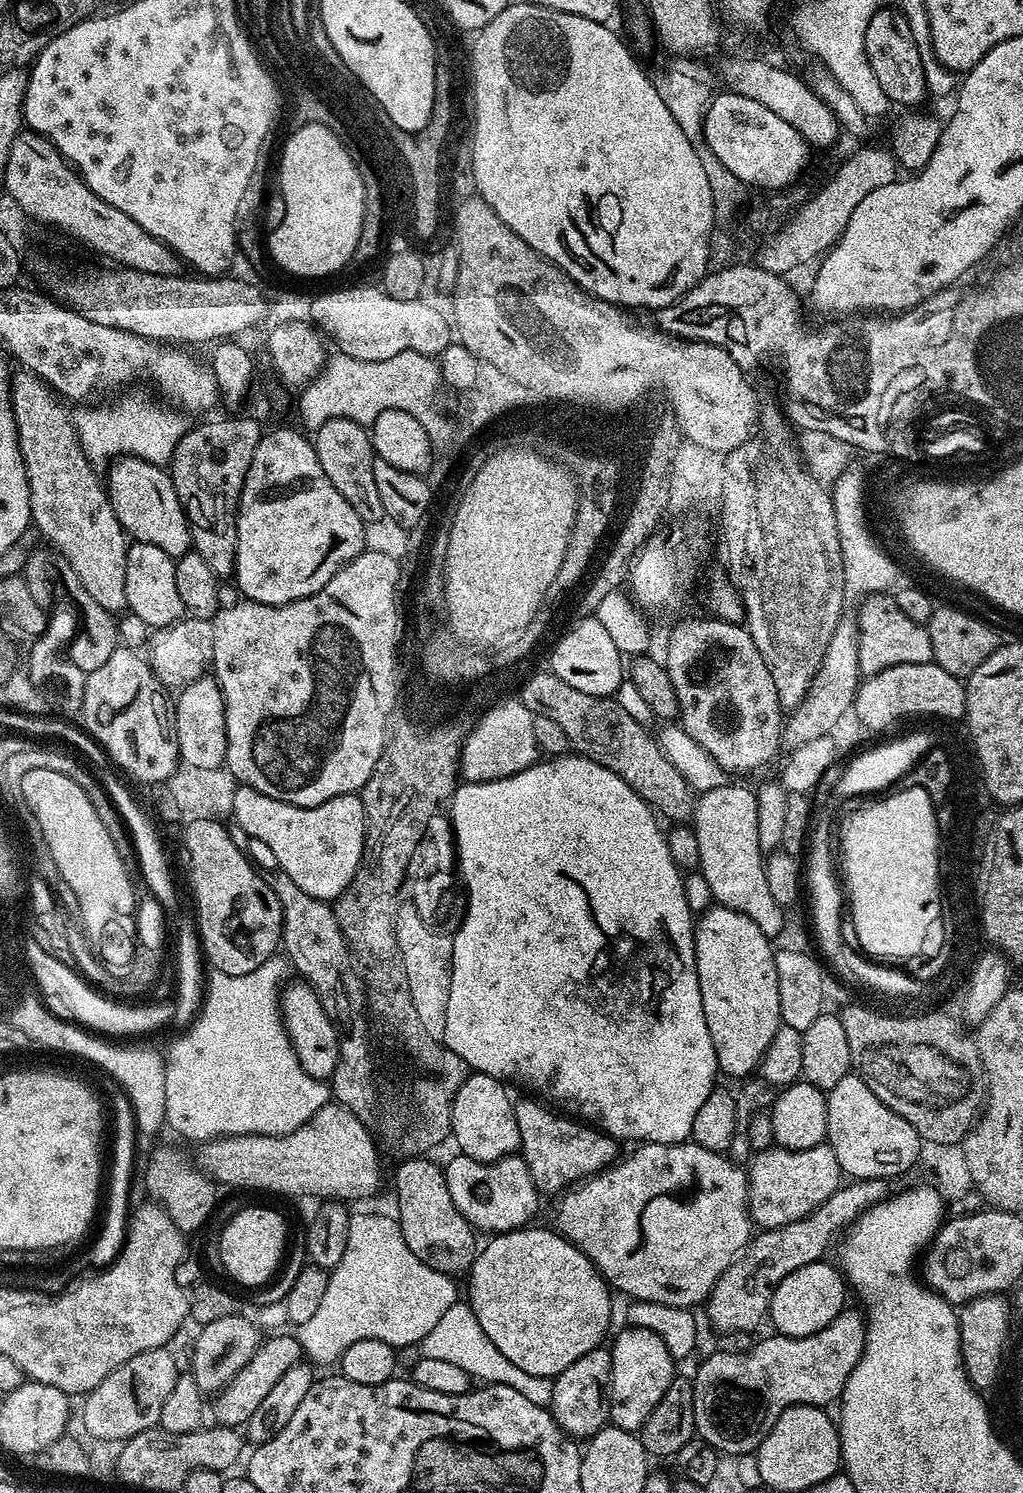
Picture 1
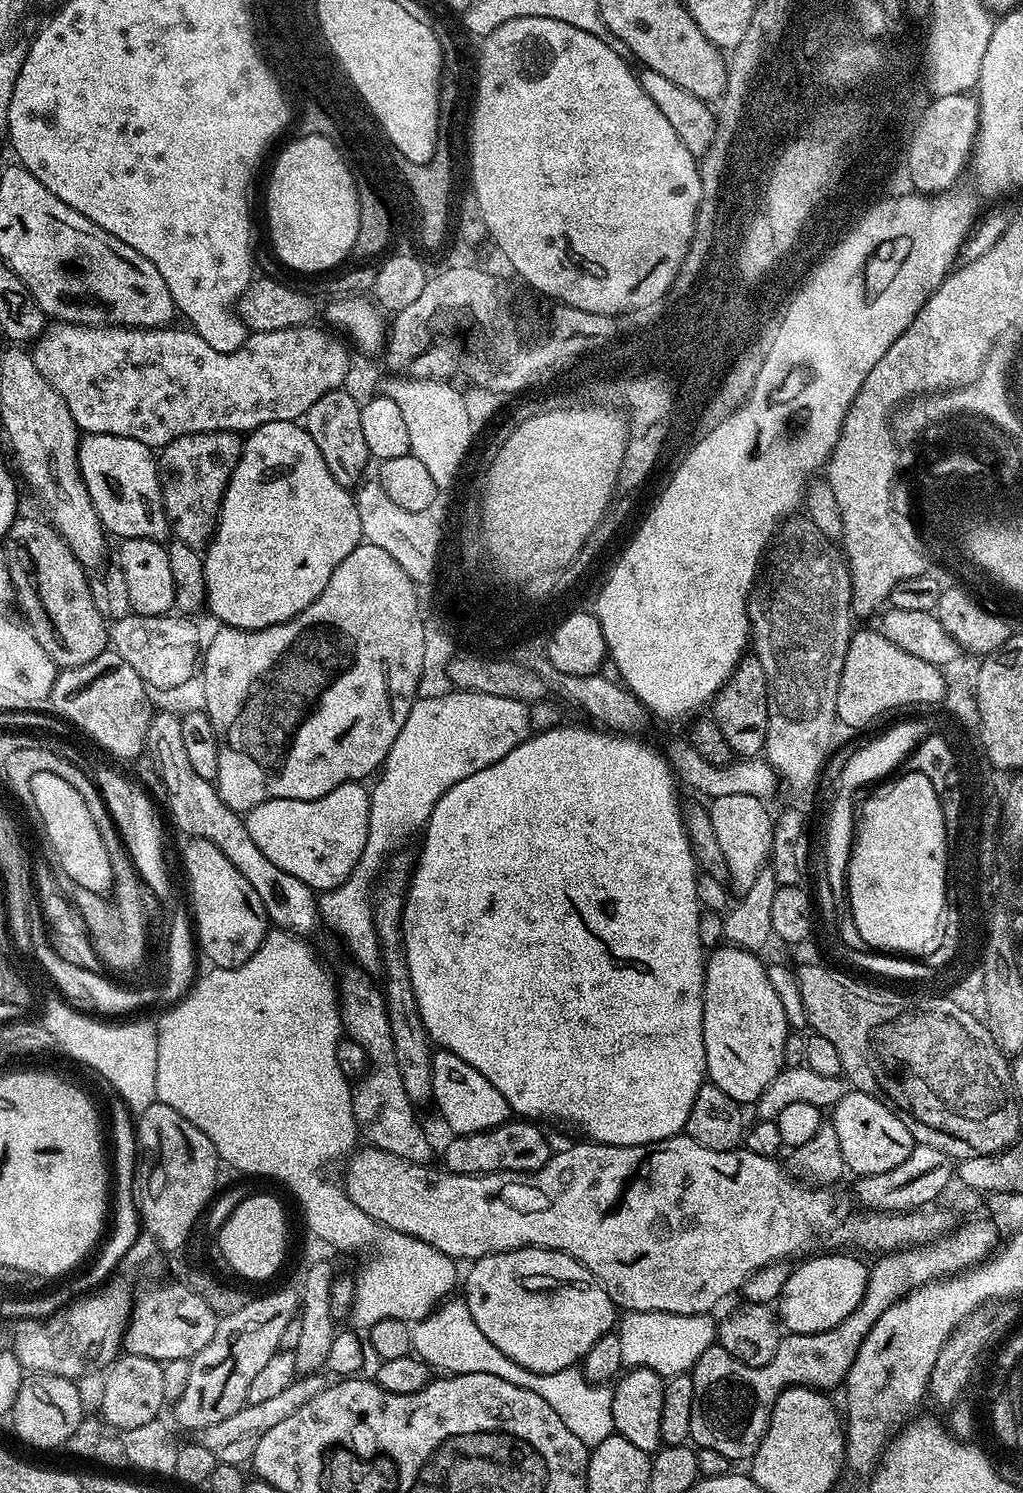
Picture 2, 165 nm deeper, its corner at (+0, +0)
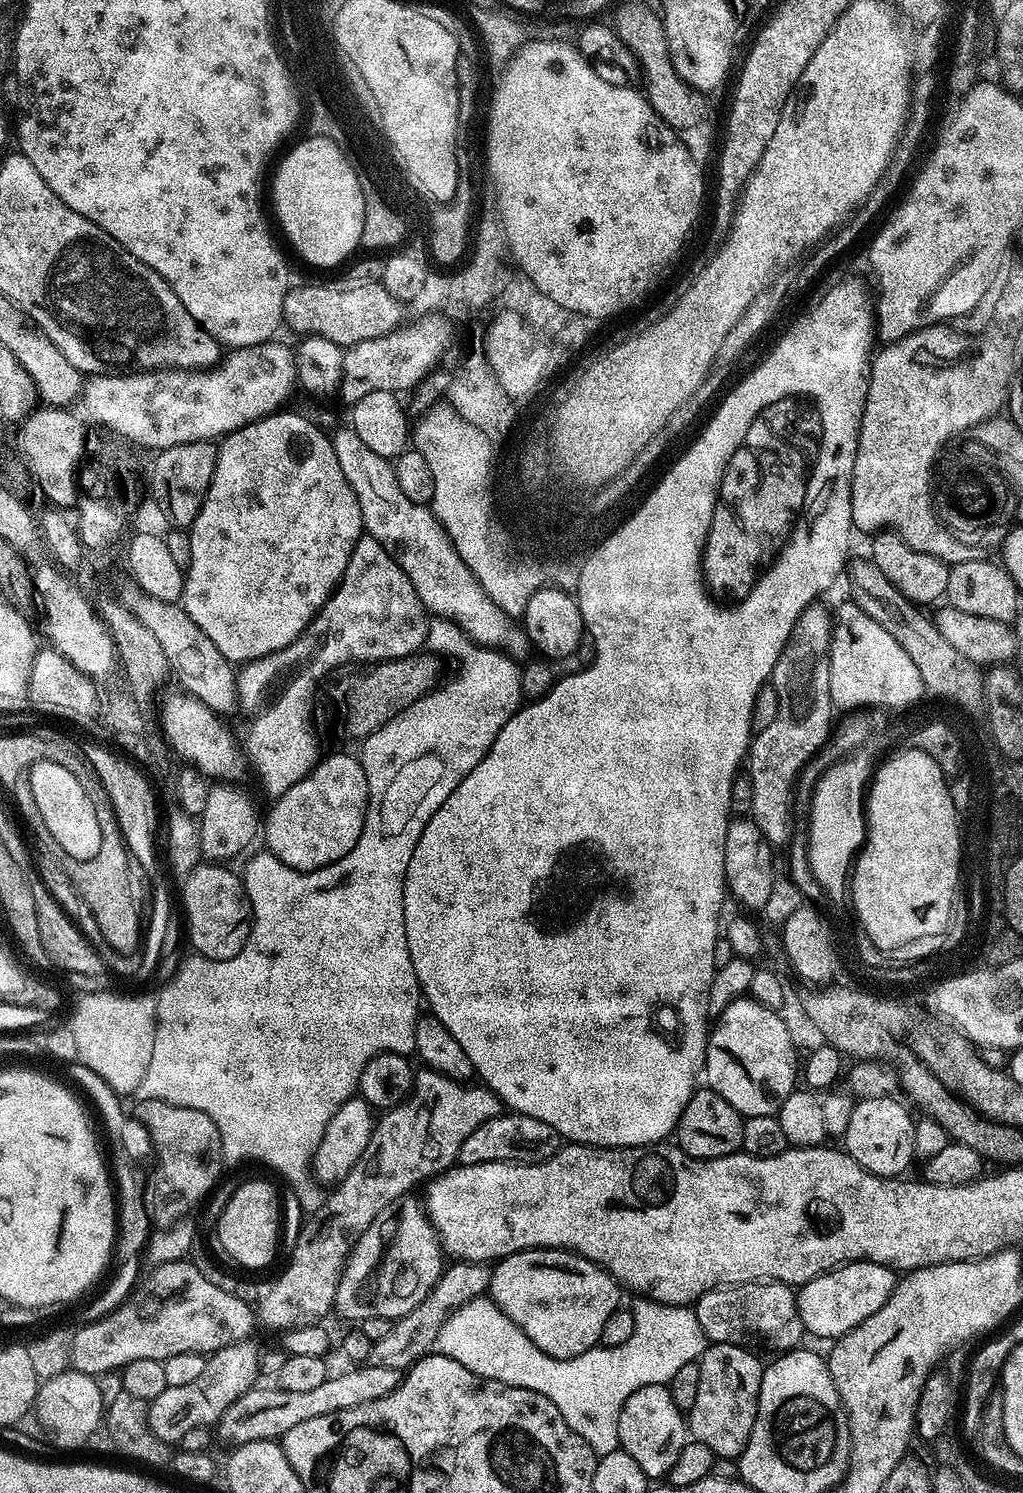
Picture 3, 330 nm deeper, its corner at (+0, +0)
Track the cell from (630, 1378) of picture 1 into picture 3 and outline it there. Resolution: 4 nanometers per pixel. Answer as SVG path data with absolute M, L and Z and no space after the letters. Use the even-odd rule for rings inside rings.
M647 1384L634 1390L634 1394L626 1398L622 1414L618 1414L618 1438L622 1451L630 1454L648 1477L667 1477L670 1466L674 1466L678 1454L690 1439L685 1413L674 1406L671 1387Z

